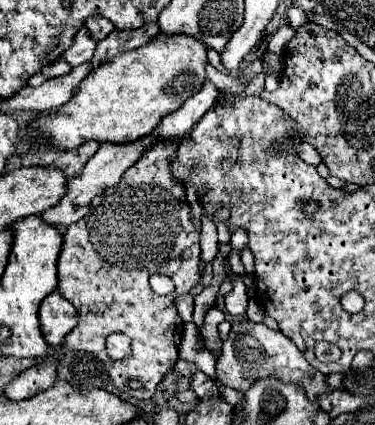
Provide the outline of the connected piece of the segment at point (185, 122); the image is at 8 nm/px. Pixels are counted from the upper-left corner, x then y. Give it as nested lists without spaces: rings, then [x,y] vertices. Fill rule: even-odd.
[[[207,80],[201,92],[197,92],[197,96],[191,96],[177,112],[173,112],[173,116],[165,116],[165,120],[161,120],[161,124],[155,130],[157,140],[165,140],[169,136],[185,136],[197,124],[197,120],[201,120],[201,116],[209,108],[213,108],[217,94],[217,86],[211,80]]]

